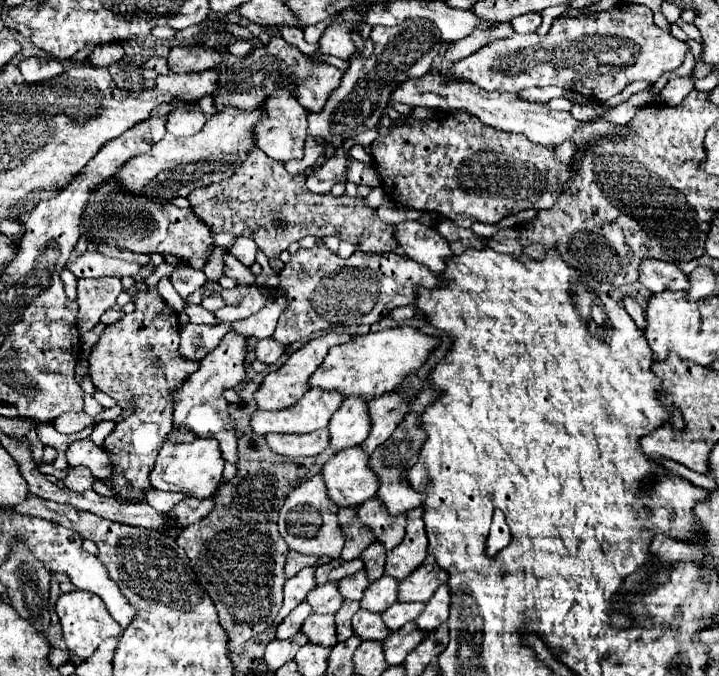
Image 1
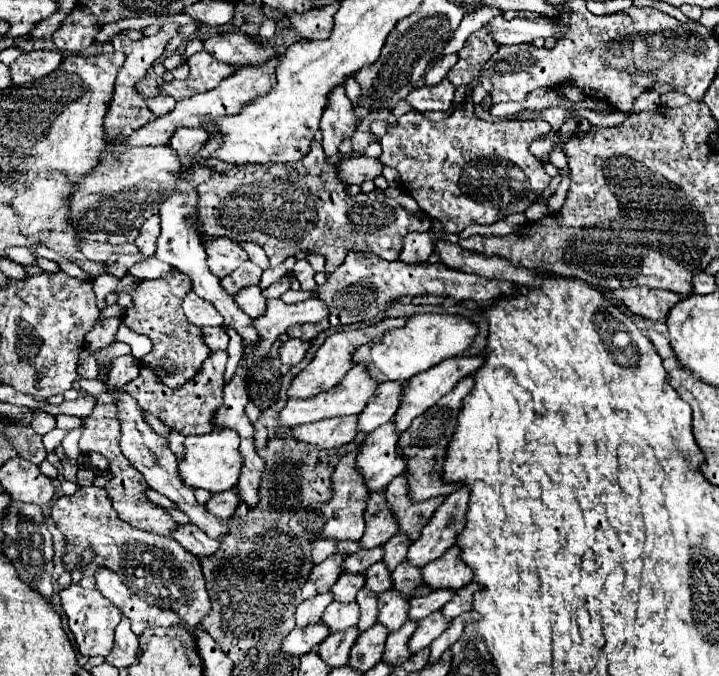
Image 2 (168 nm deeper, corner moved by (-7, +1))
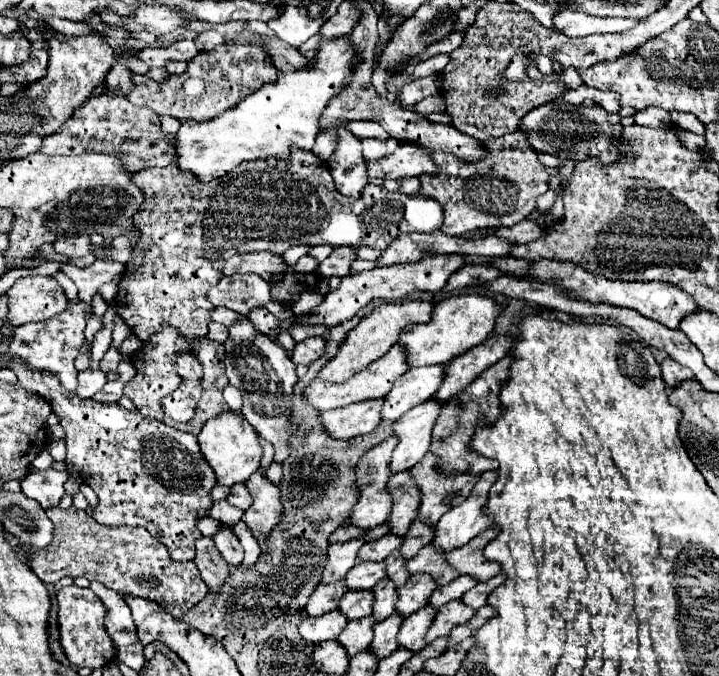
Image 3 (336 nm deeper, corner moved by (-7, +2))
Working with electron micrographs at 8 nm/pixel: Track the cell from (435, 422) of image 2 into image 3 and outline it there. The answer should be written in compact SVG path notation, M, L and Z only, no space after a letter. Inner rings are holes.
M509 353L499 363L495 363L491 369L483 371L463 393L455 395L453 399L447 401L447 405L443 405L443 411L441 411L437 423L435 423L433 441L431 441L431 447L429 447L429 451L435 453L441 459L443 475L451 475L451 473L481 475L485 471L497 469L495 461L491 461L487 457L477 457L477 453L471 453L469 441L471 441L471 437L475 433L475 425L479 423L481 417L489 417L491 415L493 421L495 421L495 417L499 417L499 413L501 413L501 409L499 409L499 387L509 377L511 361L513 361L513 355Z

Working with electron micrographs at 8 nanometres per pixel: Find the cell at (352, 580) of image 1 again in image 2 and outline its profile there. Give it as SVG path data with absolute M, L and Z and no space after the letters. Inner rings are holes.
M377 562L375 566L371 566L365 578L367 578L365 588L375 594L383 594L387 588L391 588L391 574L383 562Z

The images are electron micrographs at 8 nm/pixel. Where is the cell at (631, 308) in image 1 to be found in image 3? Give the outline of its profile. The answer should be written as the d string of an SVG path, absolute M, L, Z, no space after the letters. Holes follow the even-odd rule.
M667 359L663 365L661 365L661 371L663 371L663 381L667 385L667 389L671 391L673 387L677 387L681 381L685 379L691 379L693 373L687 369L687 367L679 367L679 363Z

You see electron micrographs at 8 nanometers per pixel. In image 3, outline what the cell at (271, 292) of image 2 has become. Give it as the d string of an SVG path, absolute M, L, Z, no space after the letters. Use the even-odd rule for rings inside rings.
M305 255L305 257L301 257L301 259L297 261L295 271L297 271L297 273L311 273L311 271L315 271L317 267L319 267L319 261L317 261L315 257L311 257L311 255Z

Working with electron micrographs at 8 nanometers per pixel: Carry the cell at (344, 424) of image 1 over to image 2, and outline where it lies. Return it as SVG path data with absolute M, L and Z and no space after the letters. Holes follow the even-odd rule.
M383 382L375 394L371 396L371 402L363 408L363 412L357 418L357 432L369 434L371 430L383 426L389 422L399 408L399 398L403 392L405 382Z

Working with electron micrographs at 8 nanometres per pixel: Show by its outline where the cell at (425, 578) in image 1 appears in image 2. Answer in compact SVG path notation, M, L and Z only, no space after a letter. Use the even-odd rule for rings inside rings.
M451 546L441 558L429 562L423 570L423 582L431 590L459 590L473 580L473 572L459 560L459 548Z

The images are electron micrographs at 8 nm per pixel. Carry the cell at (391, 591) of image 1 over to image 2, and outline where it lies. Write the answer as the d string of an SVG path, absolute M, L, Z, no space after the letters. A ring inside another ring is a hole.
M401 562L393 572L393 590L397 590L399 594L405 594L407 598L415 598L415 596L427 596L431 590L423 584L421 580L421 570L415 568L409 562Z

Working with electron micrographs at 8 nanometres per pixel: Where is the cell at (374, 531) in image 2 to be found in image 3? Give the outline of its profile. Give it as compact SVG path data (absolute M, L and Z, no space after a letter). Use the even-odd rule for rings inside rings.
M401 471L391 477L389 491L393 495L393 511L387 519L391 523L391 533L405 535L411 521L417 519L419 487L415 485L415 481L411 481L409 471Z

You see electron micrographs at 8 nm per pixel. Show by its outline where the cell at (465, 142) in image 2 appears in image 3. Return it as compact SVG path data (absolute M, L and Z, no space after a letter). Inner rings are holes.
M525 133L505 135L485 145L487 155L483 161L477 163L459 161L449 153L427 151L435 159L439 175L419 177L421 179L419 193L443 205L445 223L441 231L447 235L461 235L471 229L487 229L487 227L513 227L535 209L537 197L549 189L551 175L537 159L537 153L527 147Z

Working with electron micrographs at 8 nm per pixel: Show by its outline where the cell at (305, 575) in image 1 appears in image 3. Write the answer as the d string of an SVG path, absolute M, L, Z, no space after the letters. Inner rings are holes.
M351 539L347 543L331 543L321 583L333 583L345 579L349 569L357 563L357 553L363 547L363 543L365 543L363 539Z

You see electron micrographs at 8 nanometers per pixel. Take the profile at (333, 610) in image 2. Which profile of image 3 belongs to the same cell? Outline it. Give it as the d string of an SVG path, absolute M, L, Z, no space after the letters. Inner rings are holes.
M351 589L343 595L339 609L345 613L347 619L361 619L371 615L371 605L373 605L373 591L371 589Z

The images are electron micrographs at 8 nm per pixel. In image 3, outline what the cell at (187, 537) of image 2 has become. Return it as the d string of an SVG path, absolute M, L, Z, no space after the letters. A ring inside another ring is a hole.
M201 537L197 541L195 565L199 567L201 577L209 587L209 593L215 593L215 595L223 587L223 581L231 575L229 565L223 561L221 553L215 549L215 543L211 541L211 537Z

